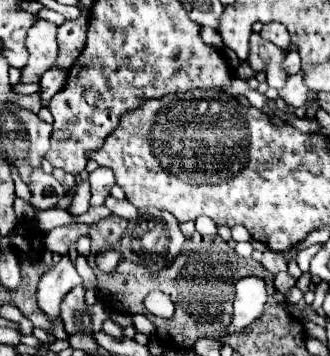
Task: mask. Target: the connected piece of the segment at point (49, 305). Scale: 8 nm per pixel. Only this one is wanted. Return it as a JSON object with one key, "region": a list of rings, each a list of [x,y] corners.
{"region":[[[63,256],[51,272],[43,274],[39,284],[37,284],[37,304],[39,310],[55,324],[61,314],[59,314],[59,306],[63,302],[63,298],[67,296],[67,292],[75,286],[81,284],[81,276],[77,274],[77,270],[73,268],[69,256]]]}

